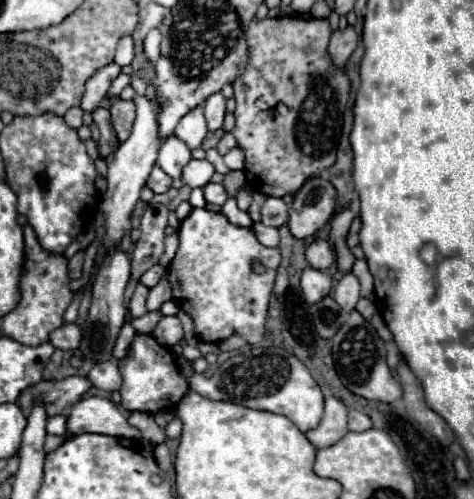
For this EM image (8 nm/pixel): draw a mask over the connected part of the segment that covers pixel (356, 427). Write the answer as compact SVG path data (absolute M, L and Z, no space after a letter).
M351 410L351 412L349 412L349 428L351 428L353 432L369 430L369 428L371 428L371 420L369 420L365 414L361 414L361 412L357 412L357 410Z

